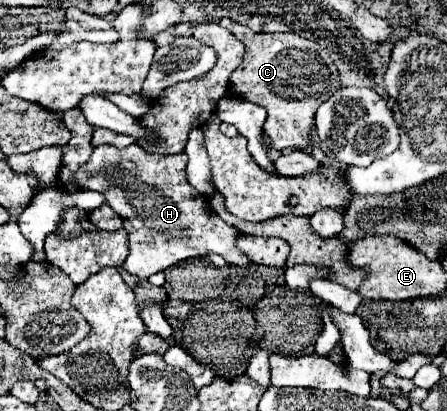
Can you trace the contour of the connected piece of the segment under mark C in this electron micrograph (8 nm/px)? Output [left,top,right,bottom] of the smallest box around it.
[218,18,340,150]

